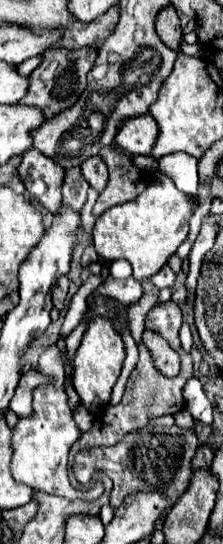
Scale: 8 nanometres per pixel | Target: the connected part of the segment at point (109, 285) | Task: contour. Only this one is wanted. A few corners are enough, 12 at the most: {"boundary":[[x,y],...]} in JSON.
{"boundary":[[103,278],[99,294],[121,304],[139,302],[143,288],[133,278]]}

